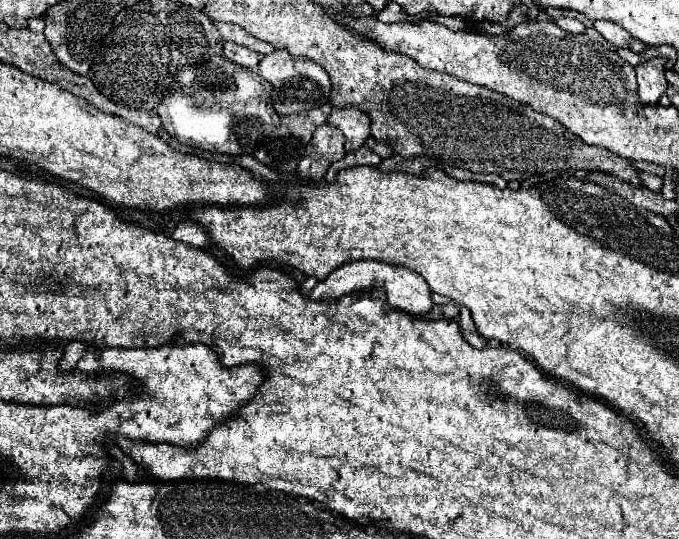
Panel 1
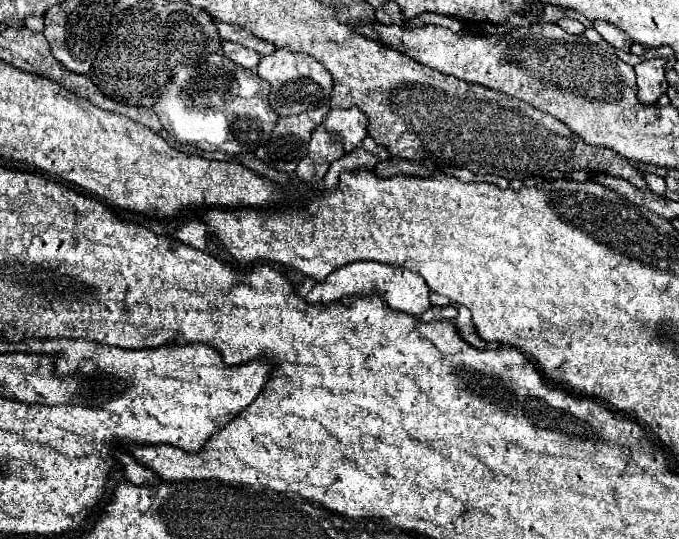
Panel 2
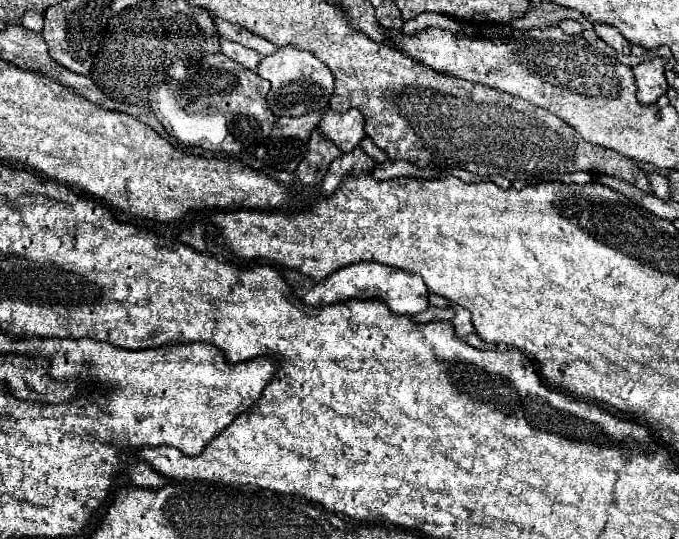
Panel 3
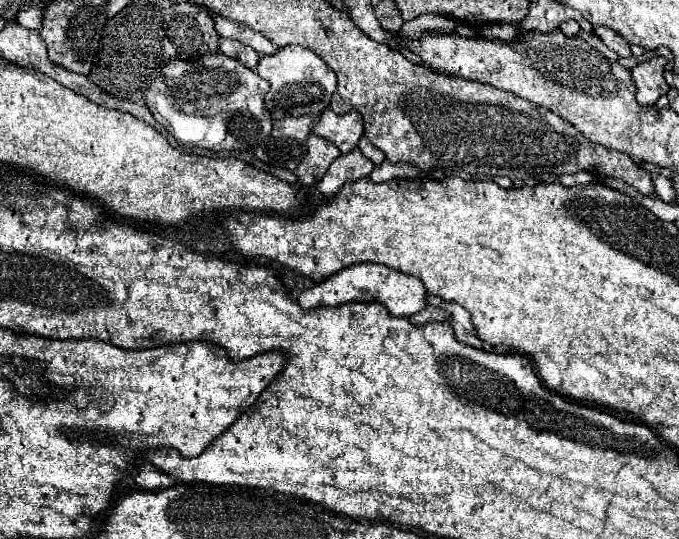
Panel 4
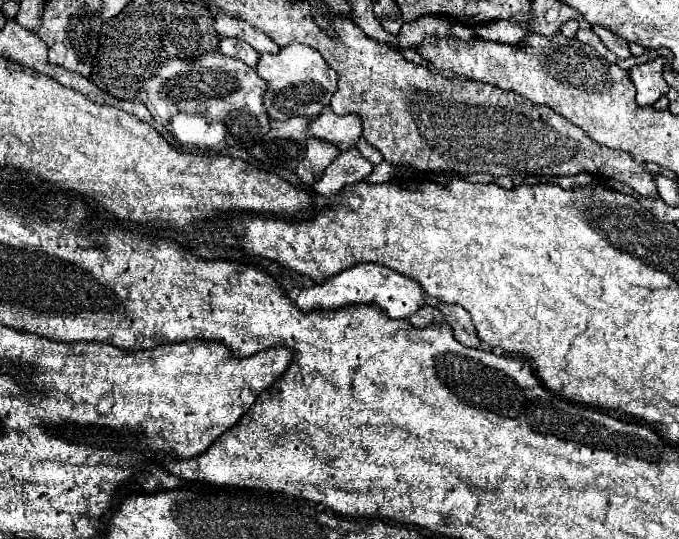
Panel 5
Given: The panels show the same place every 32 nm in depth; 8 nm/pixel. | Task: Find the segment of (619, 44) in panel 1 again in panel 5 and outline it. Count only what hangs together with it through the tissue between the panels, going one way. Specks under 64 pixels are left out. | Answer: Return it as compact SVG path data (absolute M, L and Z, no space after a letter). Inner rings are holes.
M594 26L594 32L600 36L602 44L616 54L616 58L628 58L628 56L632 56L630 48L628 48L628 42L622 36L614 34L610 28L606 28L606 26Z

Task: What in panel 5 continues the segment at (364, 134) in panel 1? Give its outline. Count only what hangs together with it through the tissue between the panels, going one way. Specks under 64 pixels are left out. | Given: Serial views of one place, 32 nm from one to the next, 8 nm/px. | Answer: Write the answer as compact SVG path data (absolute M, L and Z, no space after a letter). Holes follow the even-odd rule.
M326 106L318 118L310 120L306 136L332 142L344 152L356 144L360 134L362 134L362 124L356 114L338 116L330 110L330 106Z

